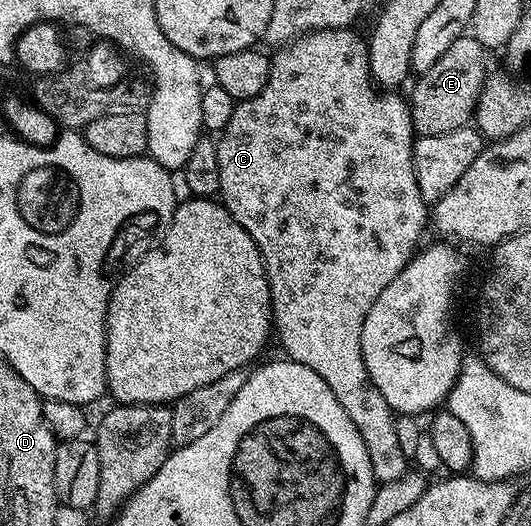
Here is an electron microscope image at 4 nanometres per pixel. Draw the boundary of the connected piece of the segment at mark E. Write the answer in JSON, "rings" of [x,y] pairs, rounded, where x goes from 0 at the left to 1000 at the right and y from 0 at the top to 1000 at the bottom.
{"rings":[[[874,63],[838,101],[831,101],[823,124],[815,131],[795,137],[770,179],[774,228],[782,240],[783,259],[829,257],[853,253],[853,245],[868,245],[889,232],[902,179],[921,141],[921,125],[910,114],[911,89],[889,70]]]}

